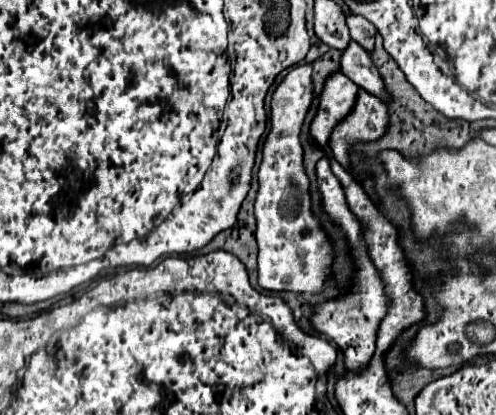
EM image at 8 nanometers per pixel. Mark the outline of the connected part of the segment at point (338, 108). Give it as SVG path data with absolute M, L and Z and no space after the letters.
M334 73L326 81L324 93L320 97L320 107L318 107L318 113L316 113L310 129L312 129L312 137L320 143L320 147L330 157L334 157L328 147L330 135L332 135L334 127L340 121L344 121L350 115L350 111L354 109L354 103L358 99L358 89L360 87L342 73Z

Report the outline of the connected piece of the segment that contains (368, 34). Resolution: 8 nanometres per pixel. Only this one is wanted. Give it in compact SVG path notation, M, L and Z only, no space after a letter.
M348 15L348 29L352 35L352 41L358 41L360 47L364 47L368 53L374 51L374 35L376 35L376 27L358 15Z

